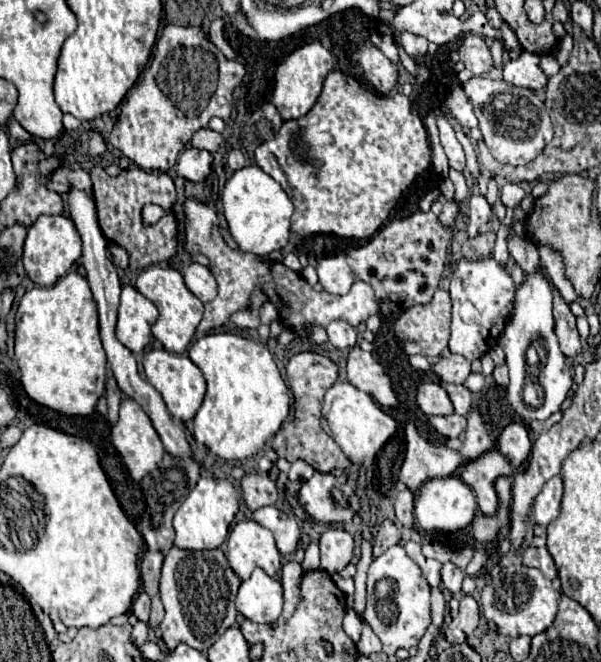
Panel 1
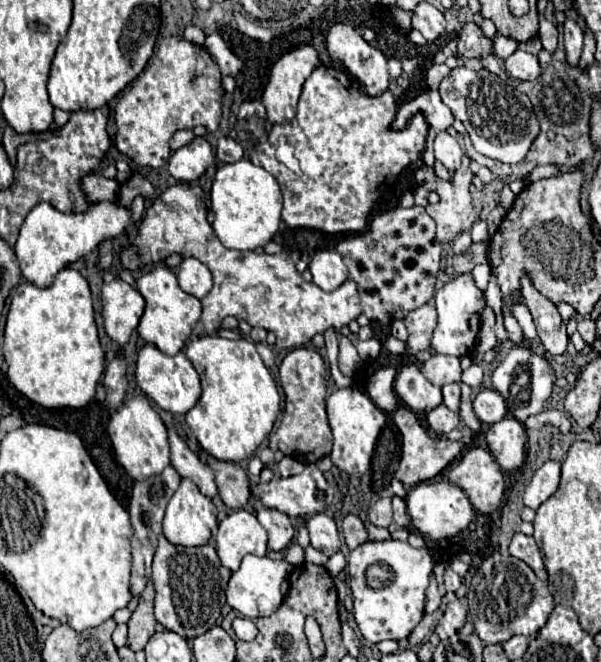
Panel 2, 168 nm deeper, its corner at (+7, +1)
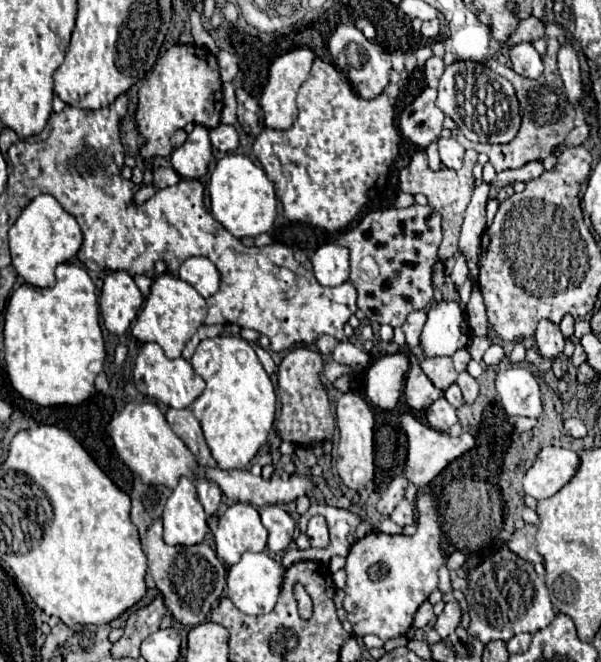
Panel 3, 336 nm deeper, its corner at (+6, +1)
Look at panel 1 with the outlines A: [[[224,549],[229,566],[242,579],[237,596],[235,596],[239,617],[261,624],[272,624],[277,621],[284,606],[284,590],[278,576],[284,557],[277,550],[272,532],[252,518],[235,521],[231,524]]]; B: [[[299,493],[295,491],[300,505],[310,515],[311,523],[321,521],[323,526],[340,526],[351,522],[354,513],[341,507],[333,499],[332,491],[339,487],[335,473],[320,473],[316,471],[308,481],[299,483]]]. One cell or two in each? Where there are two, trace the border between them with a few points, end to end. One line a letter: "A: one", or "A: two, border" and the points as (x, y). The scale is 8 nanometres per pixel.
A: two, border (277, 576), (268, 574), (260, 566), (257, 566), (242, 581)
B: one

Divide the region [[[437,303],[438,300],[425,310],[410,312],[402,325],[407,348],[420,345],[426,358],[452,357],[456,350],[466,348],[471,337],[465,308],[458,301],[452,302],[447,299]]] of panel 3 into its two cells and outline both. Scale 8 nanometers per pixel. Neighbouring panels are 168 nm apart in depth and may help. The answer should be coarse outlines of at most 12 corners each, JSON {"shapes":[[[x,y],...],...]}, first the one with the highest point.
{"shapes":[[[438,300],[425,309],[426,358],[452,357],[471,337],[465,308]],[[425,310],[407,315],[402,325],[407,348],[420,345]]]}

